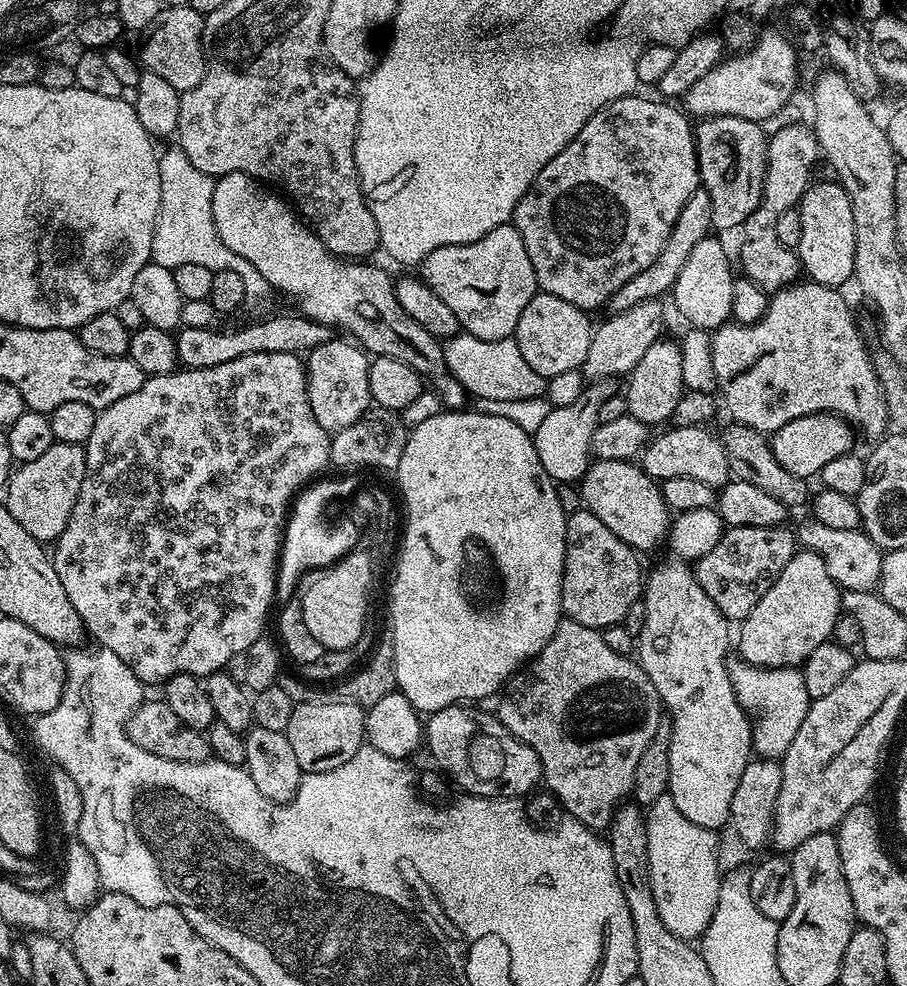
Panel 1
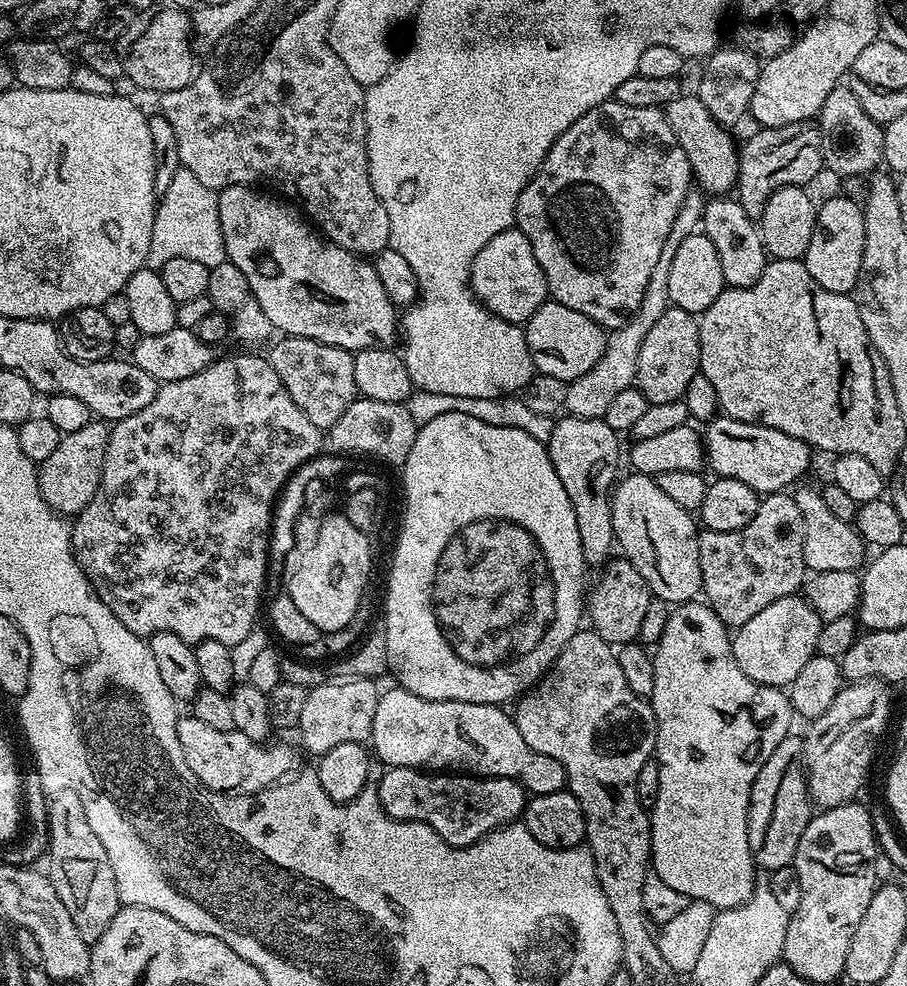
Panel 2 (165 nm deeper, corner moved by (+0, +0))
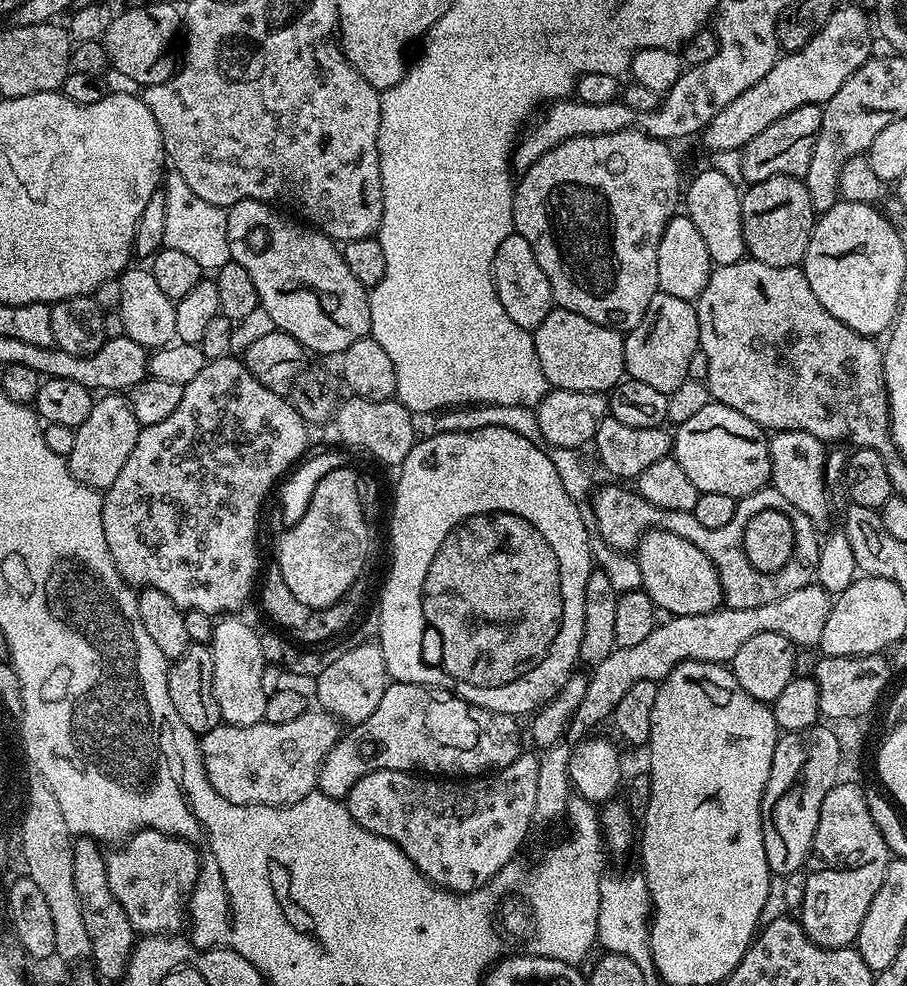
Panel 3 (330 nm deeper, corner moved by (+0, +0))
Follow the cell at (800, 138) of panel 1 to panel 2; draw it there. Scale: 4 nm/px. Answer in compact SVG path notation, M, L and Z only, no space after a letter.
M815 123L791 124L777 128L760 128L739 145L740 165L734 189L743 210L758 218L774 190L786 186L808 186L822 172L824 155L820 149L820 130Z

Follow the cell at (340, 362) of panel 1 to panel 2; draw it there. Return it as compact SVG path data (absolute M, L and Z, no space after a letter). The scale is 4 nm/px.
M281 335L279 339L266 352L266 358L270 366L278 370L278 378L282 378L286 394L294 398L294 406L298 406L298 410L302 410L302 414L306 414L306 418L310 418L314 426L321 430L332 428L334 422L338 422L338 418L346 414L346 406L350 406L358 398L353 353L338 346L323 344L314 338Z

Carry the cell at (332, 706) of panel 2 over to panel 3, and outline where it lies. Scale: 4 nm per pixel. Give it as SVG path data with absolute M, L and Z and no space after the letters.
M369 642L354 646L354 650L346 650L342 658L324 665L322 674L315 677L316 700L320 703L317 705L345 725L360 724L370 718L370 714L374 714L378 702L382 702L382 694L386 694L389 683L386 658L382 658L379 643Z

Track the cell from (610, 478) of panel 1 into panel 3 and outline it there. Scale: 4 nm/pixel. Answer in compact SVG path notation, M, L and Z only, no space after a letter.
M653 528L644 533L640 547L634 555L642 570L642 588L648 593L653 604L670 610L674 616L706 614L721 607L720 579L716 567L686 538L672 534L661 528Z

